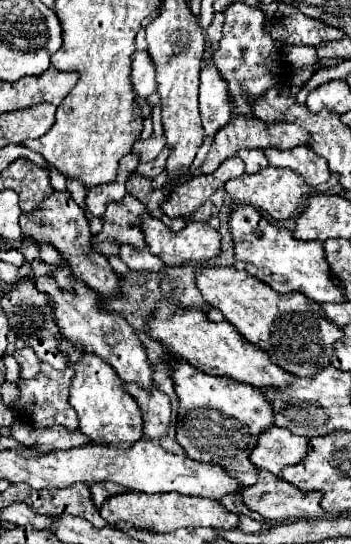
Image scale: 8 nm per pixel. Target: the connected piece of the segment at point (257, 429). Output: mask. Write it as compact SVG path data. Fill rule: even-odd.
M173 355L167 357L167 365L171 367L175 393L179 397L177 443L185 449L187 457L201 463L217 463L243 487L253 485L257 481L257 467L249 463L249 453L259 433L273 427L273 407L263 391L229 377L207 375Z

